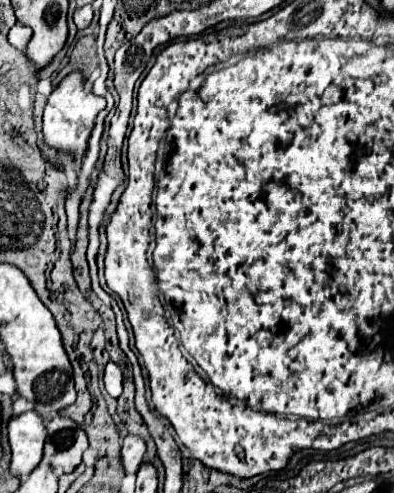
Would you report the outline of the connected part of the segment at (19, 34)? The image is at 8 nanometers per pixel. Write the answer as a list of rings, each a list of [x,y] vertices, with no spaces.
[[[17,23],[17,25],[9,31],[9,43],[11,43],[13,47],[21,49],[21,51],[25,51],[29,39],[31,39],[31,29],[27,29],[27,27],[21,25],[21,23]]]

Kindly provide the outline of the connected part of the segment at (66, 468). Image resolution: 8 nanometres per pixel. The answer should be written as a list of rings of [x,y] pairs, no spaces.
[[[57,415],[47,425],[47,441],[45,441],[45,461],[51,463],[51,467],[61,473],[71,473],[79,463],[81,455],[87,449],[87,435],[81,425],[77,425],[69,417]]]

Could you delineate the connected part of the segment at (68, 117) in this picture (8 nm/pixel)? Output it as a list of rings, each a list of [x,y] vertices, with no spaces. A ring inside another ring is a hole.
[[[79,69],[71,71],[49,95],[49,101],[45,105],[43,113],[43,135],[45,141],[61,151],[69,153],[85,153],[87,151],[87,141],[93,129],[95,115],[105,107],[105,99],[95,95],[93,91],[87,91],[87,83],[81,75]]]

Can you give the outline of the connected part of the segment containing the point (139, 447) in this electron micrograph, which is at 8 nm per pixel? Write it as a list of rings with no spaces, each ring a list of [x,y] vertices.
[[[127,435],[121,447],[121,459],[123,459],[125,471],[137,473],[137,469],[143,463],[143,455],[145,455],[145,441],[139,435]]]

